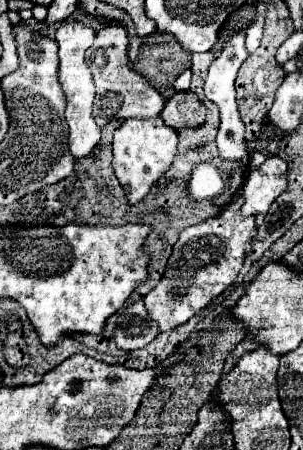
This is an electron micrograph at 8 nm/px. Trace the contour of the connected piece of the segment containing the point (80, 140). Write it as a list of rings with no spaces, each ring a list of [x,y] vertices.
[[[67,20],[59,26],[57,30],[57,46],[59,46],[59,82],[67,94],[67,110],[65,110],[65,120],[69,124],[71,136],[69,136],[69,150],[75,158],[83,158],[87,156],[99,142],[101,138],[101,128],[95,124],[95,120],[91,118],[91,104],[95,98],[95,86],[91,80],[91,72],[85,64],[85,50],[93,44],[95,32],[81,24],[81,22],[73,22]]]

